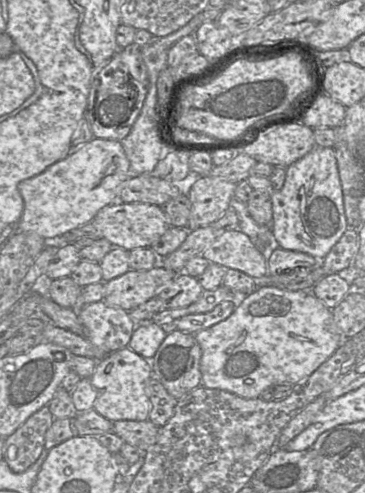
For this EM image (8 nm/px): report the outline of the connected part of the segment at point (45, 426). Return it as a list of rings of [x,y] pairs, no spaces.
[[[44,406],[4,439],[2,459],[11,471],[22,473],[37,461],[45,449],[45,434],[54,420],[48,406]]]

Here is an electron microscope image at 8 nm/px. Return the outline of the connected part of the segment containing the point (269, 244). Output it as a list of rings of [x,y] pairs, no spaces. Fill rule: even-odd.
[[[233,198],[231,201],[230,208],[238,214],[238,230],[246,234],[253,241],[268,261],[272,252],[279,247],[270,225],[256,223],[248,212],[247,203],[243,203],[236,198]]]

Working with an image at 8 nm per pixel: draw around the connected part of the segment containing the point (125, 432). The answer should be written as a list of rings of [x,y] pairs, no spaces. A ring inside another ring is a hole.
[[[121,420],[113,424],[112,431],[142,452],[146,451],[157,441],[160,428],[151,421]]]

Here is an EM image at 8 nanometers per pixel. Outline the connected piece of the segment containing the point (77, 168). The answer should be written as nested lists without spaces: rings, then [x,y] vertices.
[[[93,138],[80,147],[72,148],[71,140],[71,151],[65,158],[53,163],[42,173],[18,184],[24,208],[17,230],[37,233],[45,240],[58,239],[66,232],[92,222],[97,212],[104,206],[124,203],[117,198],[117,187],[131,175],[130,164],[121,141]]]

